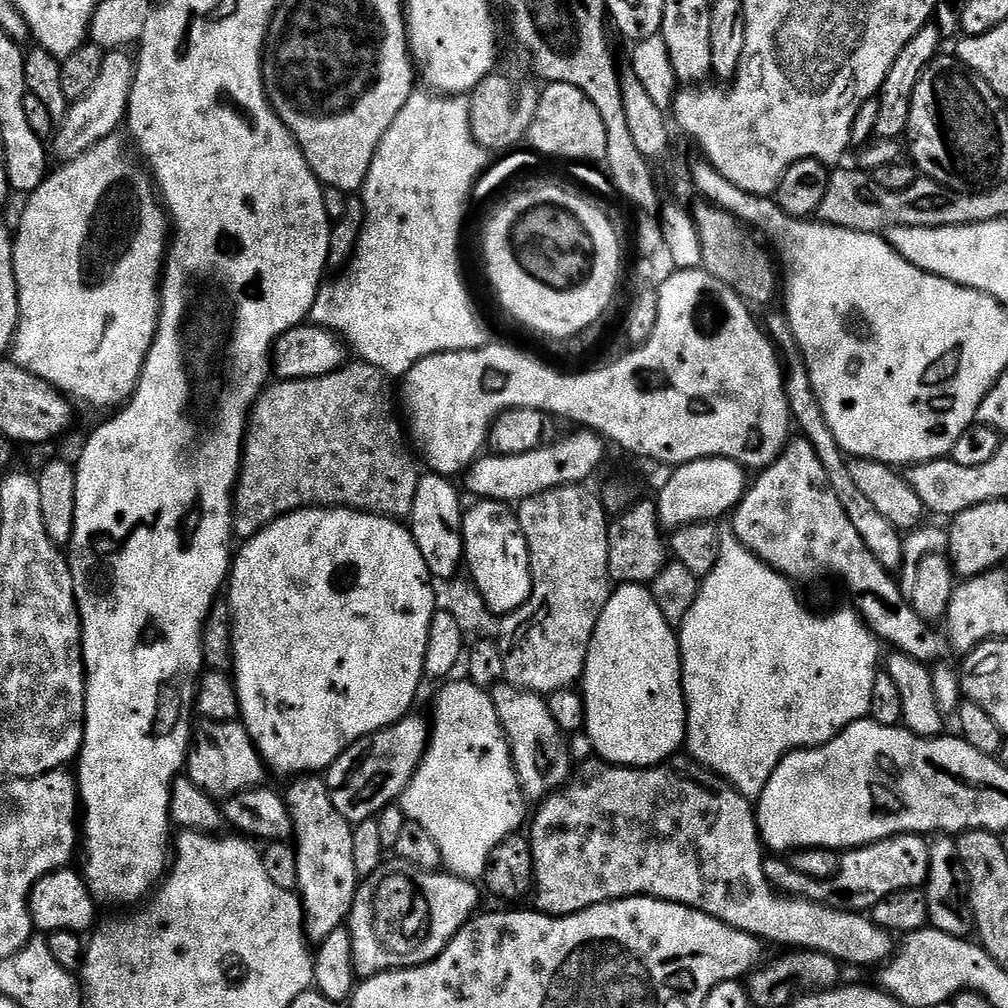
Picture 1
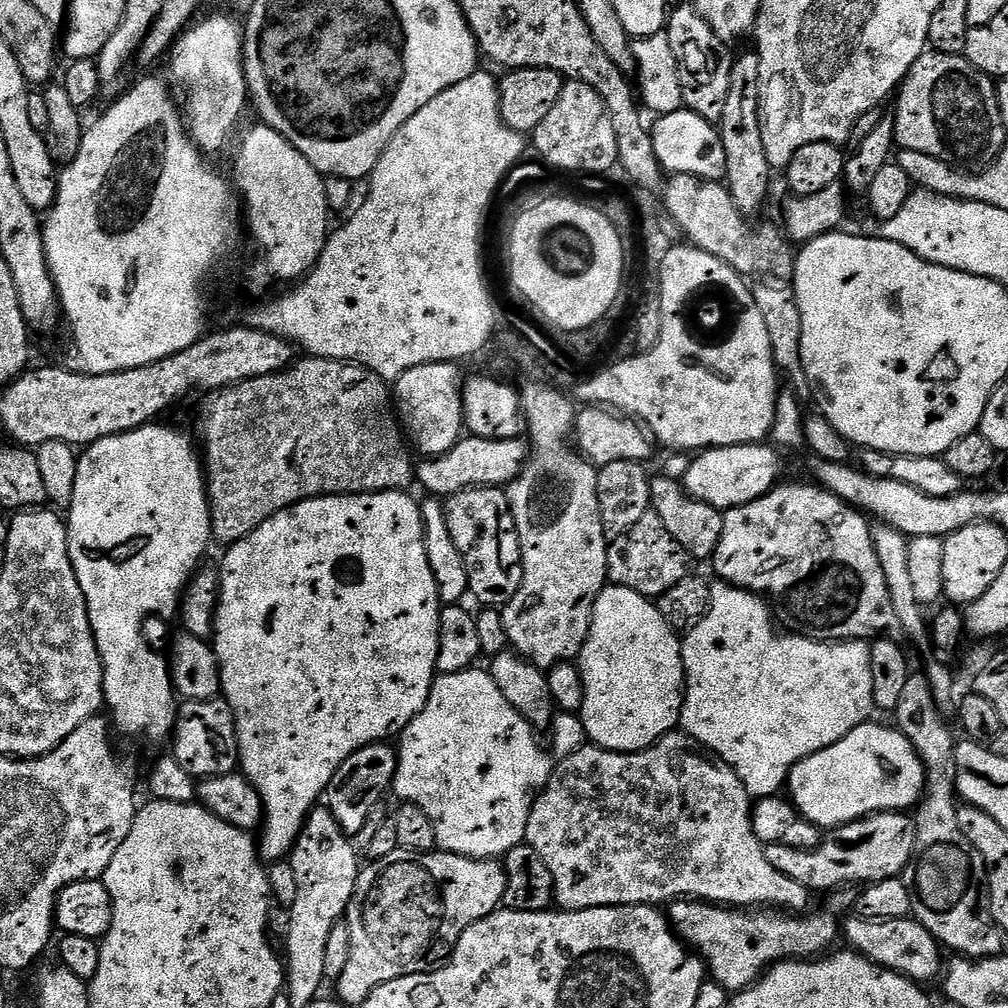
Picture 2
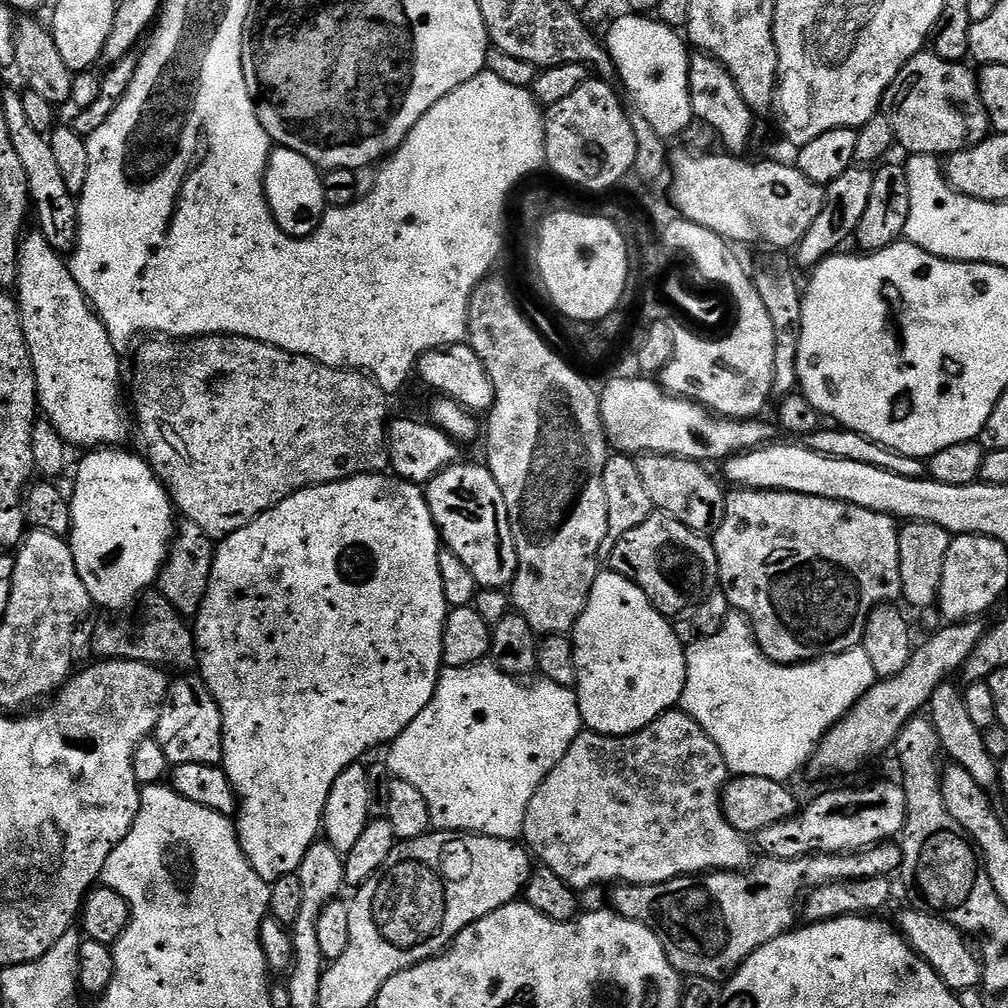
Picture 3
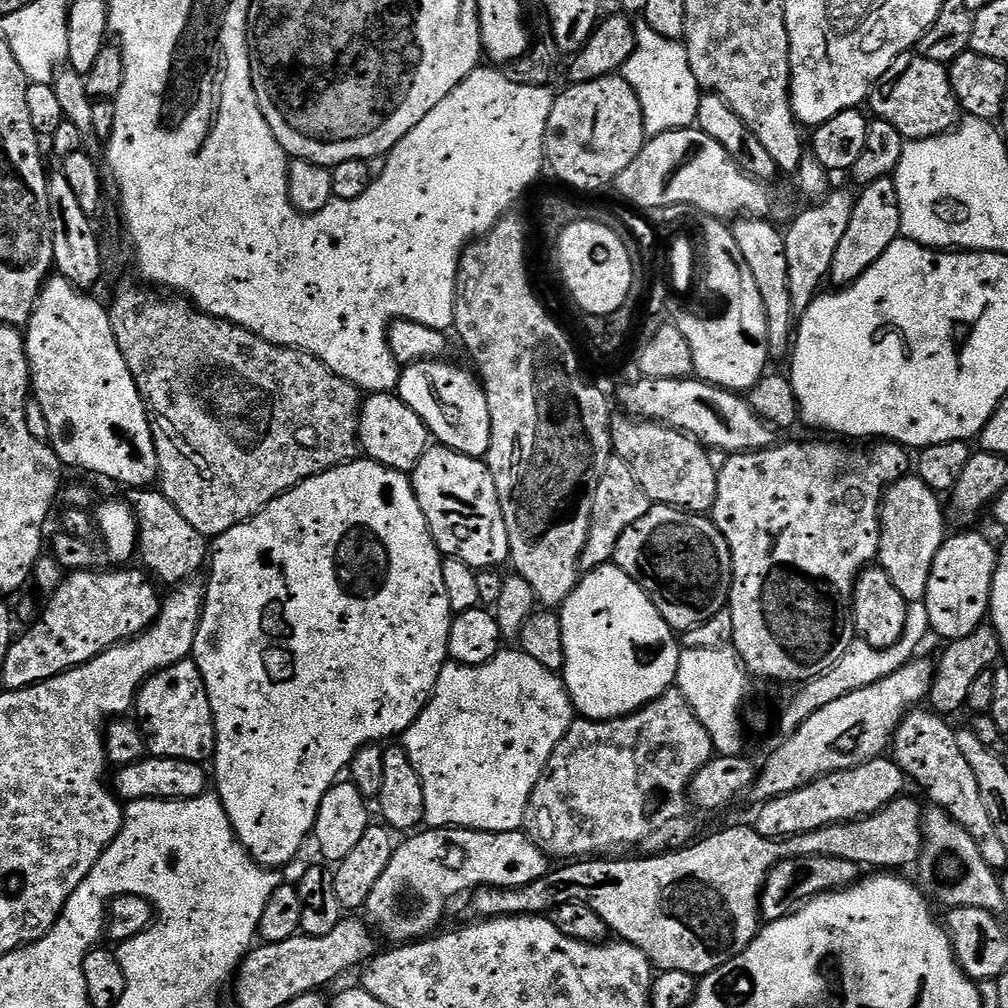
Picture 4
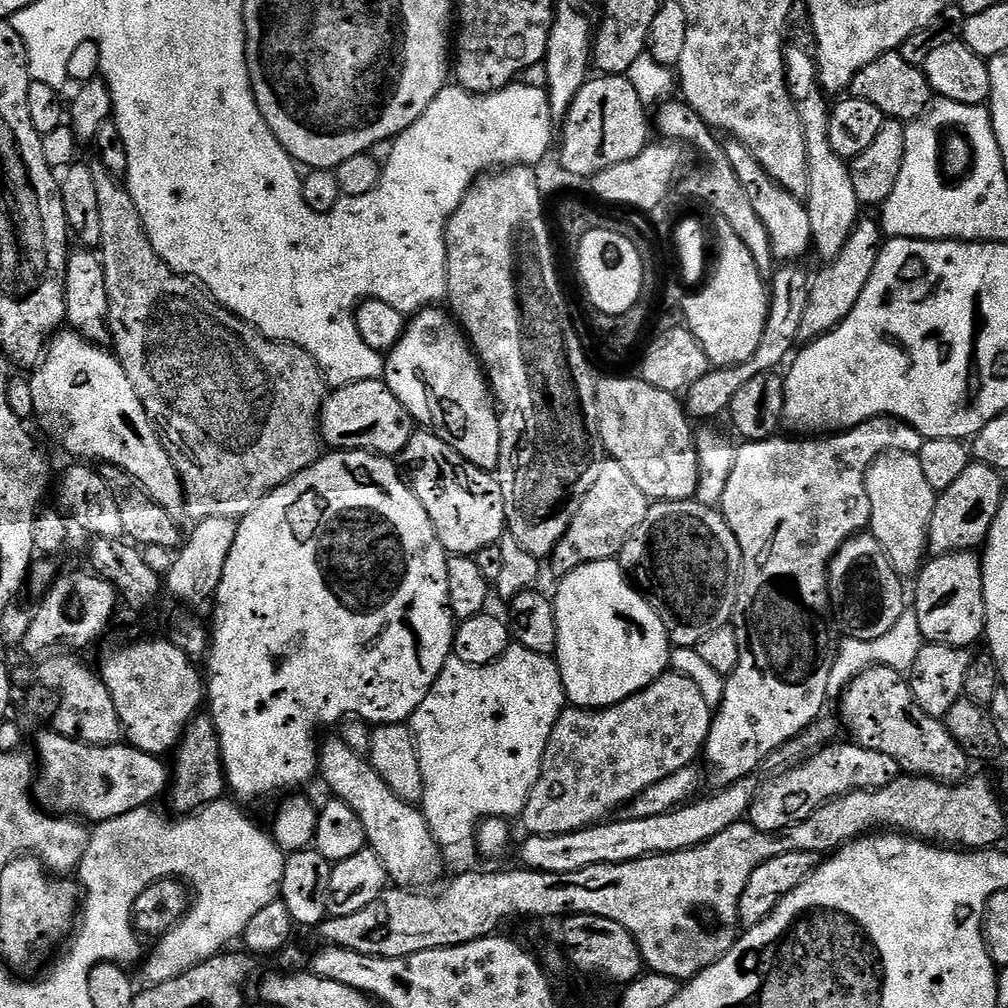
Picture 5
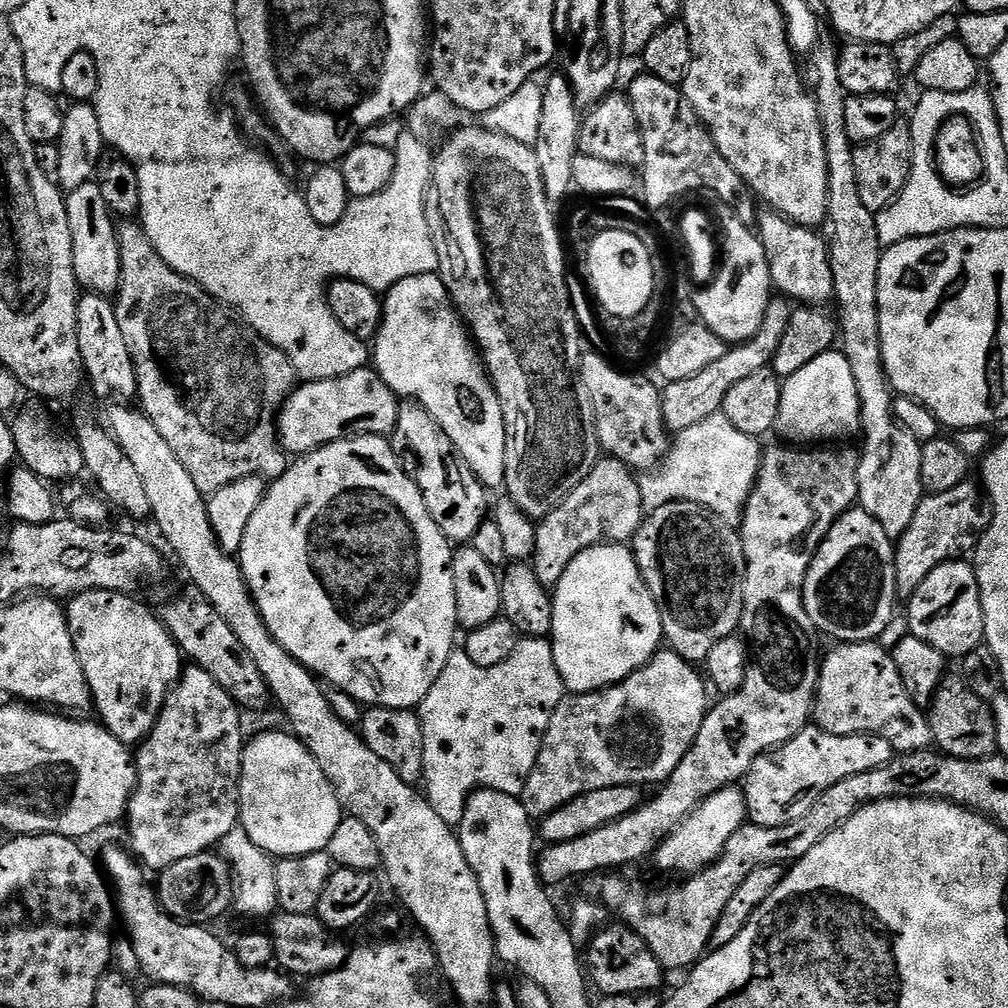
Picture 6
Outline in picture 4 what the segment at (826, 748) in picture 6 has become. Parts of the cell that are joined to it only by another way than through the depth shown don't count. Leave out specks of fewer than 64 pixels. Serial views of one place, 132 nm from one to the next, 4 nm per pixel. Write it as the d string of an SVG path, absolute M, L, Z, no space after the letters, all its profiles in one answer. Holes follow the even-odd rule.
M887 755L862 762L850 770L838 770L834 774L819 776L814 782L769 800L759 809L754 827L758 834L771 840L783 840L803 832L813 832L831 824L857 820L882 810L899 796L905 795L906 777L895 759Z

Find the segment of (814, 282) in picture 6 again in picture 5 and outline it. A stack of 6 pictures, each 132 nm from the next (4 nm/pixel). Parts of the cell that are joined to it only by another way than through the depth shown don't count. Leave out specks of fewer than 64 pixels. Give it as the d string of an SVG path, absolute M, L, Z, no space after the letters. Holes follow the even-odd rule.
M728 138L723 141L722 147L726 158L730 158L734 175L738 177L738 182L742 182L742 190L746 190L750 197L754 214L762 218L762 226L766 226L766 234L770 234L770 248L774 258L778 262L800 262L814 248L807 203L801 197L790 194L790 190L786 190L778 182L774 182L774 178L766 174L762 162L758 162L758 158L754 158L754 154L742 142Z

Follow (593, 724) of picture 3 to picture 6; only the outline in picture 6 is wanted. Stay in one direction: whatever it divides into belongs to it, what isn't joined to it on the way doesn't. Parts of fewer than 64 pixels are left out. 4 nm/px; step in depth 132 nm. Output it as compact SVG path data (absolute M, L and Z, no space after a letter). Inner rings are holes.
M595 544L582 550L566 574L557 582L552 597L554 622L552 623L552 649L558 674L569 693L596 692L599 688L608 688L620 684L630 674L634 674L643 664L656 655L664 640L664 627L658 606L642 578L636 565L631 547L622 544Z

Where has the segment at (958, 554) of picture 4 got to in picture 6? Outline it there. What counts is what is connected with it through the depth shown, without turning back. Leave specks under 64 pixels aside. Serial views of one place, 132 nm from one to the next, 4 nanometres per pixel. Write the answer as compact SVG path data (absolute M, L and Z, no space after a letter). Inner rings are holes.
M967 559L948 560L930 570L922 586L914 590L907 604L909 633L922 638L926 646L934 646L934 650L938 650L946 658L963 658L970 654L970 650L985 643L980 587L976 569Z

